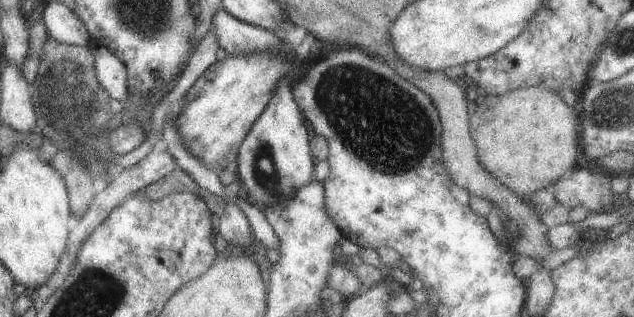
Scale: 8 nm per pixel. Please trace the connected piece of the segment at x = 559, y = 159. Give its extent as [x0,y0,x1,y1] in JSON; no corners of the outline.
[469,84,580,201]

